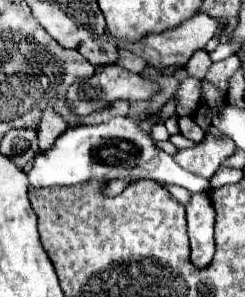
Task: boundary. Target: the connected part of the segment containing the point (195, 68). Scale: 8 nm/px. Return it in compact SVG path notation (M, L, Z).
M198 50L198 52L188 60L188 64L186 64L184 68L186 68L186 72L188 72L190 76L202 80L202 74L206 74L206 70L208 70L210 64L212 64L212 60L210 60L208 52L206 52L206 50Z

